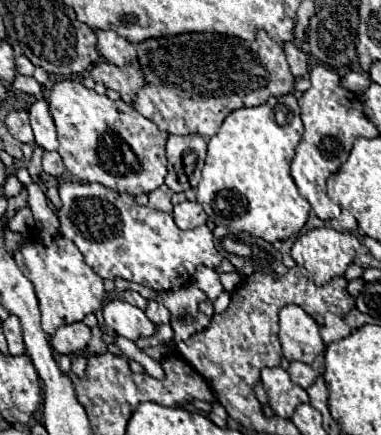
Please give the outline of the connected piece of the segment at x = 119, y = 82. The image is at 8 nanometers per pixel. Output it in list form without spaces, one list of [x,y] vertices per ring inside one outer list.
[[[99,61],[93,69],[91,69],[91,77],[97,83],[103,83],[107,89],[113,89],[121,95],[121,99],[125,103],[133,103],[137,97],[137,91],[145,85],[145,77],[143,71],[137,67],[117,67],[113,63],[107,61]]]

